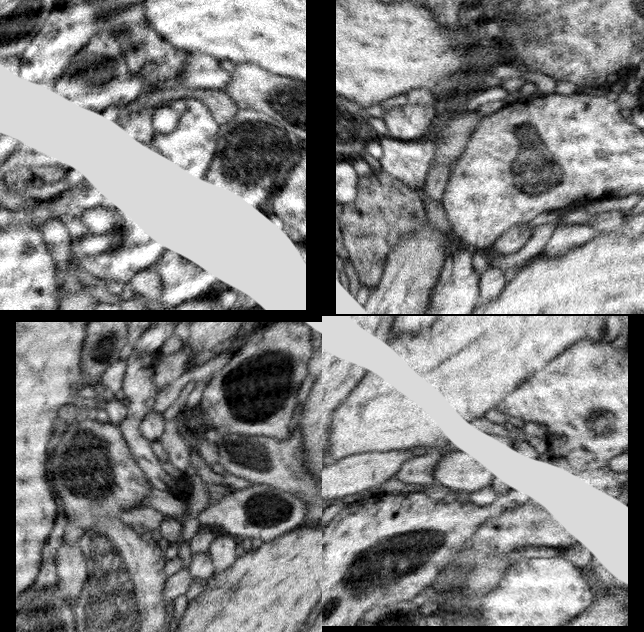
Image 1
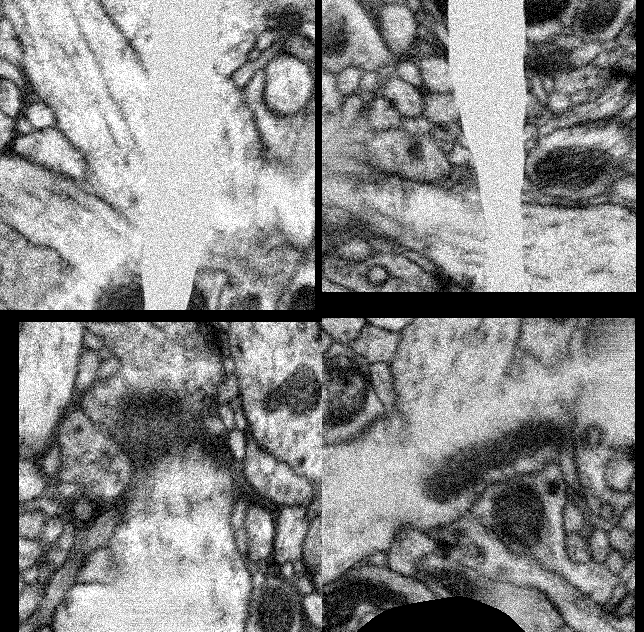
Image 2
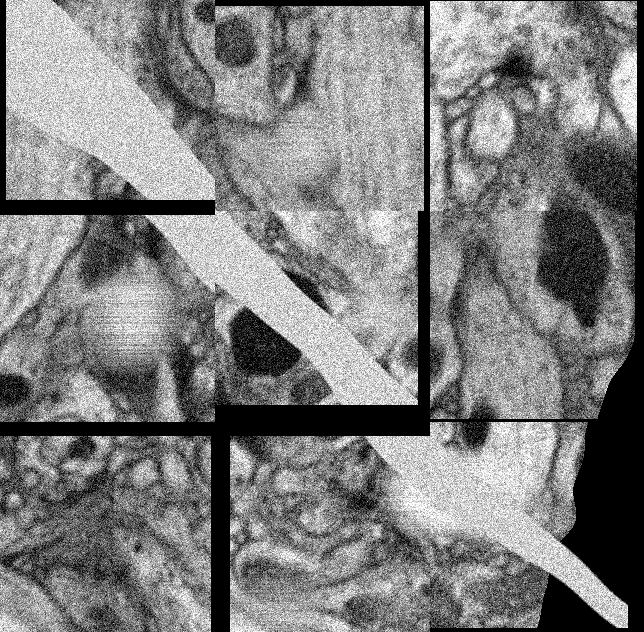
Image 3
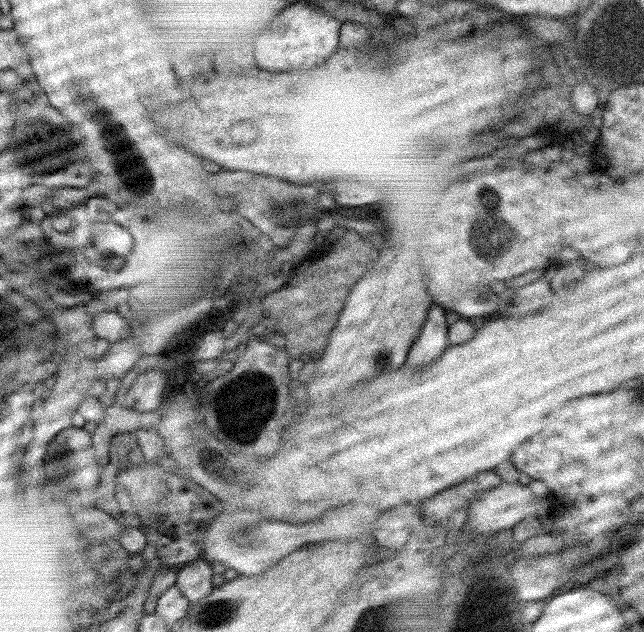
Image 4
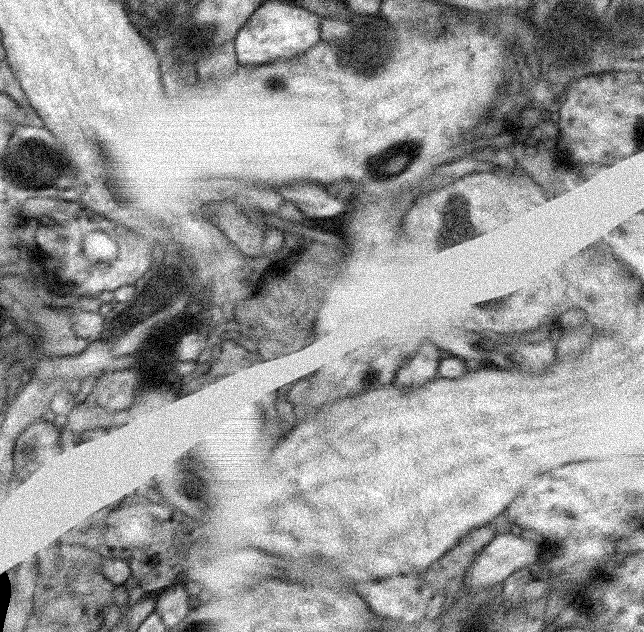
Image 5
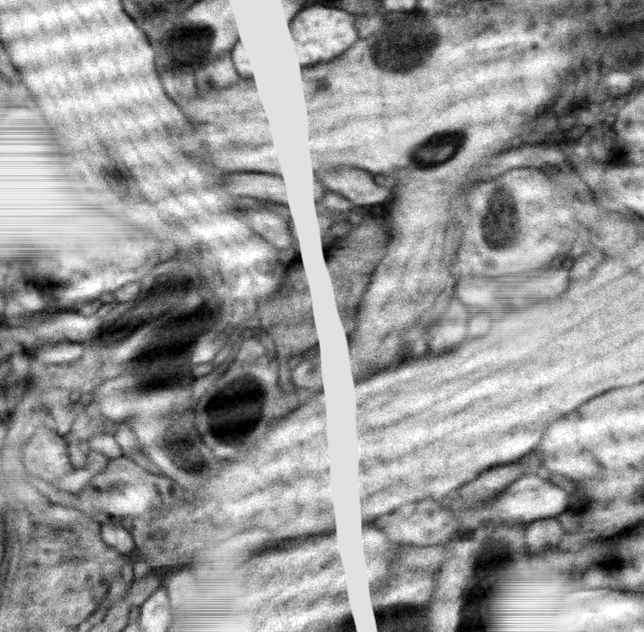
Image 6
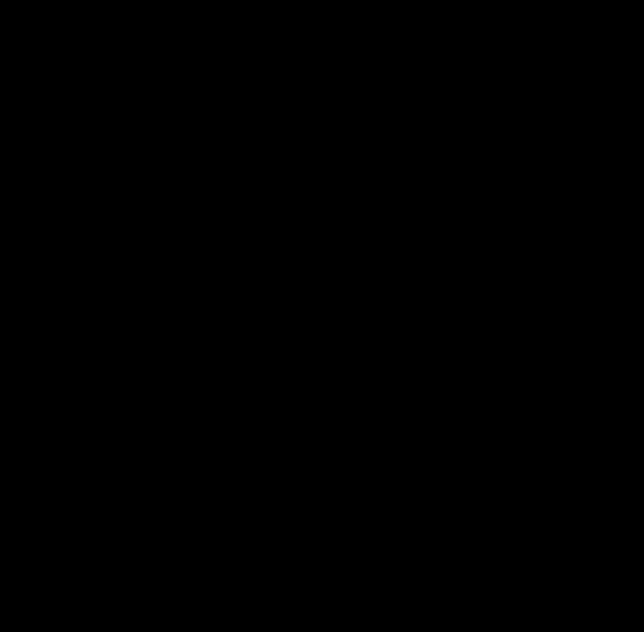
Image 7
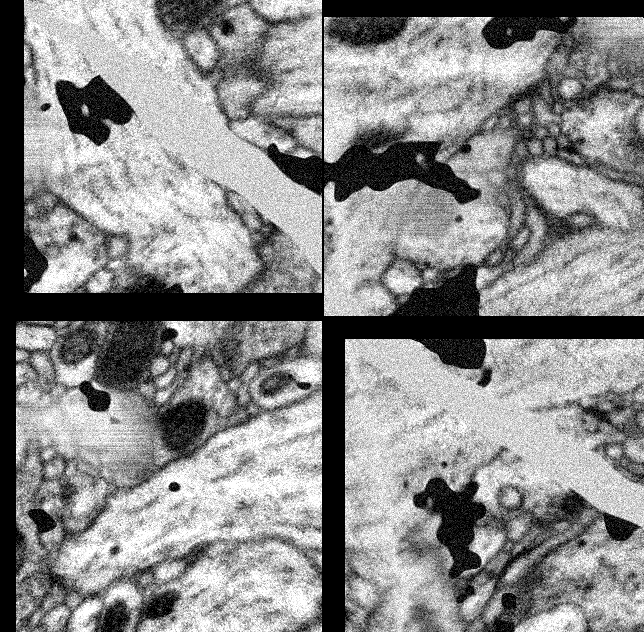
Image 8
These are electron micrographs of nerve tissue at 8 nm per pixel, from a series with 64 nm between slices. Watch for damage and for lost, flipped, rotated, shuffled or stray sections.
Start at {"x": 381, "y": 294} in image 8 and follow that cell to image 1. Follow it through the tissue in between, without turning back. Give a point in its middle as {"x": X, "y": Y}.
{"x": 458, "y": 290}

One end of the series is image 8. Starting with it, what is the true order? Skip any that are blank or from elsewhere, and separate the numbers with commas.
8, 6, 5, 4, 3, 2, 1

